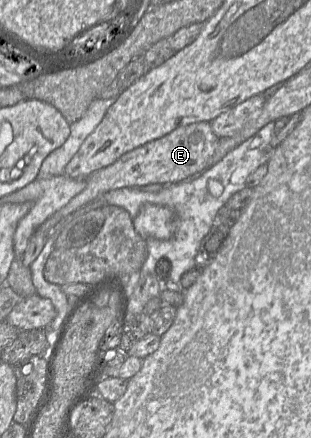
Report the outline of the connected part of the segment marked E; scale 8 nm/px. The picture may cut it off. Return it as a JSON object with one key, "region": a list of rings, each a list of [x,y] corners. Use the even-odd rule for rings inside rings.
{"region":[[[196,122],[184,125],[159,139],[150,141],[123,154],[113,164],[93,172],[86,178],[85,189],[37,228],[29,239],[21,257],[22,263],[29,267],[34,262],[48,238],[56,232],[58,223],[108,191],[151,184],[176,184],[201,174],[210,167],[210,162],[219,140],[220,138],[214,134],[210,122]]]}

